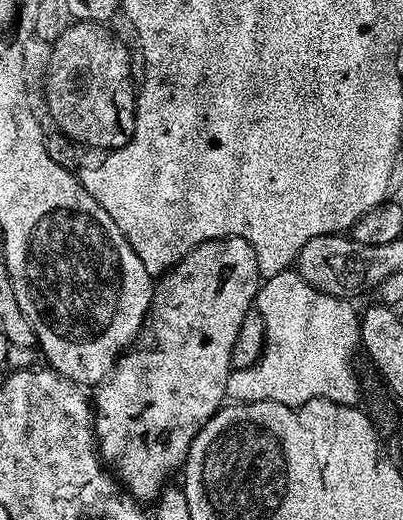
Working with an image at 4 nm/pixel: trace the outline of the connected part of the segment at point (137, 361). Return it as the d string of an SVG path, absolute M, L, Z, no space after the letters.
M221 237L220 239L212 239L211 241L200 243L195 249L188 251L188 255L184 255L184 259L180 259L180 263L176 263L174 268L161 274L160 280L155 284L154 298L150 304L150 310L146 312L146 321L142 324L142 330L139 331L138 338L119 357L109 377L97 386L96 392L98 394L93 394L92 397L94 435L98 443L98 452L103 462L109 466L115 478L120 482L123 490L129 493L135 501L150 503L157 498L158 494L166 488L168 482L173 478L170 476L174 472L175 476L185 466L186 453L190 449L192 439L196 439L200 427L204 427L204 423L208 419L212 419L215 411L221 409L227 400L228 375L232 371L230 364L232 347L236 343L236 335L240 331L240 323L244 323L244 315L252 312L252 306L255 304L258 295L259 284L260 274L256 251L243 237Z

